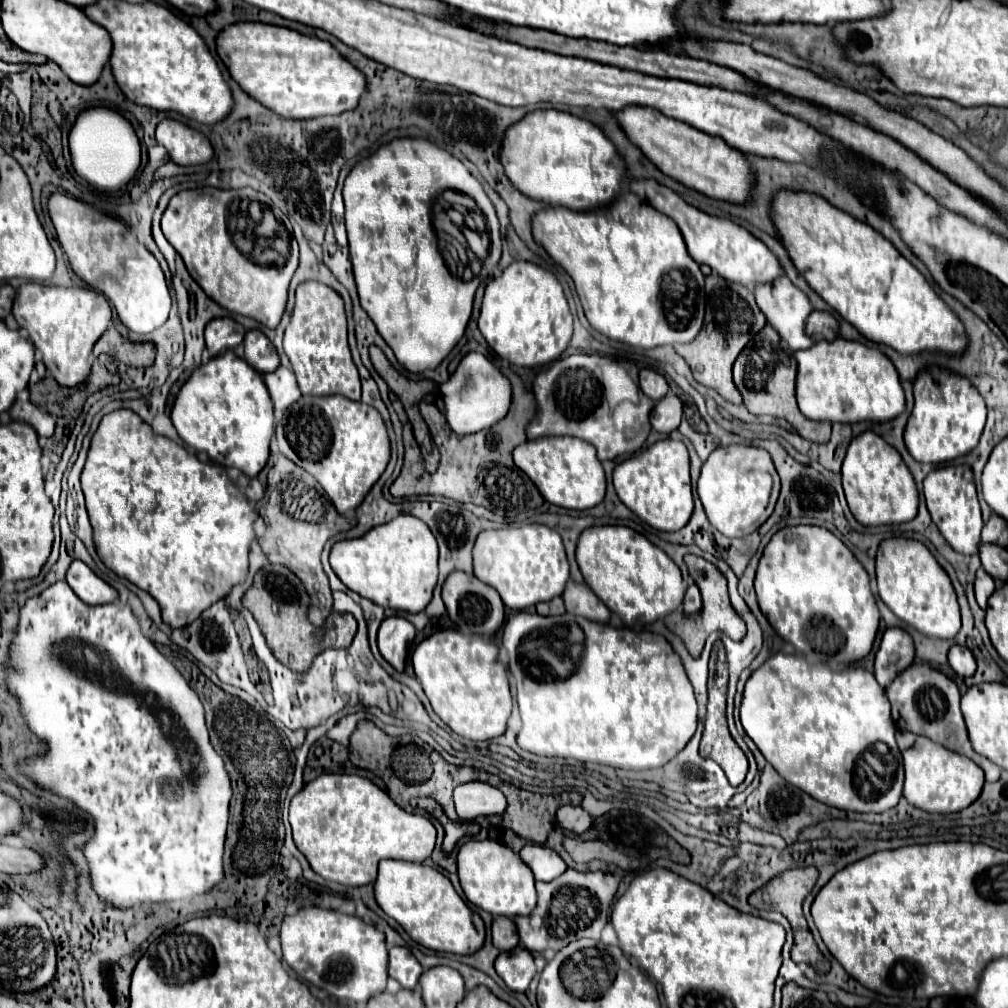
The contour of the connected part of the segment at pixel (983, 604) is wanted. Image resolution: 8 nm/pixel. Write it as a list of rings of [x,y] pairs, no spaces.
[[[981,567],[977,571],[977,579],[975,579],[975,597],[977,597],[977,603],[981,609],[987,609],[987,599],[993,595],[993,591],[995,591],[995,581]]]

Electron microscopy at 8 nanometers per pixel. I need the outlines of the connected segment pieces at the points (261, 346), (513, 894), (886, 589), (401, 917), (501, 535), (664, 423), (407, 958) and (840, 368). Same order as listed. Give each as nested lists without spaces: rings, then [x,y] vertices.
[[[259,329],[247,331],[243,345],[245,345],[245,361],[259,373],[265,375],[279,367],[279,355],[275,345]]]
[[[469,841],[461,845],[457,855],[457,867],[459,867],[459,881],[461,889],[473,905],[479,909],[499,917],[517,917],[517,915],[529,915],[535,909],[537,892],[535,878],[521,863],[521,857],[513,853],[509,847],[497,843],[497,841]]]
[[[885,539],[877,551],[877,585],[881,601],[907,625],[935,639],[953,639],[961,629],[961,615],[955,589],[929,553],[929,549],[913,539]]]
[[[383,859],[379,861],[379,875],[373,889],[379,907],[391,919],[395,919],[413,941],[427,949],[455,955],[471,955],[485,941],[483,919],[467,907],[451,881],[433,867]]]
[[[539,523],[515,529],[481,531],[473,549],[475,577],[497,589],[505,607],[521,611],[541,601],[551,601],[565,591],[569,581],[569,563],[561,535]]]
[[[667,393],[651,411],[649,421],[651,427],[659,433],[671,433],[679,427],[681,423],[681,415],[683,415],[683,405],[679,401],[677,395]]]
[[[405,947],[389,949],[389,977],[397,979],[403,989],[415,989],[423,969]]]
[[[817,341],[805,351],[793,351],[797,361],[797,403],[813,421],[885,423],[905,411],[905,395],[893,363],[879,351],[857,341]]]

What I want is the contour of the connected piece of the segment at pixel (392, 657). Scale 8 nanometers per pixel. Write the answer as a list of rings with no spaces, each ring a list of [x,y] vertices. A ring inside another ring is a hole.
[[[387,617],[379,627],[379,651],[397,671],[403,671],[407,647],[415,639],[415,627],[403,617]]]

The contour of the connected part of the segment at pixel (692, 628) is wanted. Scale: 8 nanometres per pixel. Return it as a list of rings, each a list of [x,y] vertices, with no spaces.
[[[687,555],[685,557],[685,563],[689,567],[689,575],[691,579],[697,583],[697,587],[701,589],[701,595],[703,595],[703,609],[701,613],[695,613],[695,615],[685,615],[683,621],[679,625],[669,625],[669,629],[673,633],[677,633],[677,637],[681,637],[681,641],[685,643],[687,651],[691,653],[693,659],[697,659],[703,651],[703,645],[705,645],[705,639],[713,633],[713,631],[723,631],[725,635],[729,635],[733,641],[741,641],[745,637],[745,623],[743,619],[735,613],[735,609],[731,607],[729,603],[729,595],[727,595],[727,579],[721,575],[721,571],[705,561],[703,557],[695,557],[695,555]]]

